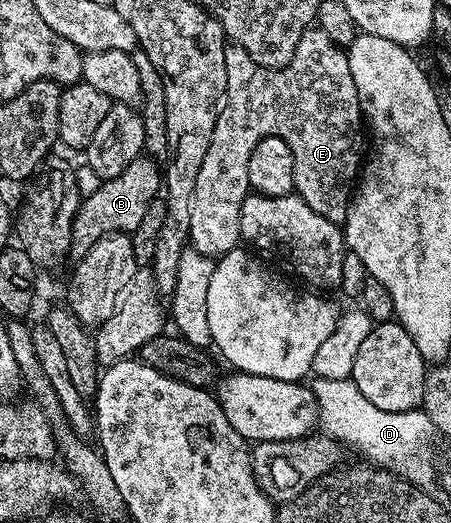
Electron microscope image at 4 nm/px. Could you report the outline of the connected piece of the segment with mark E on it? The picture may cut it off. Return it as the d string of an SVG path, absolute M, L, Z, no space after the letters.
M319 28L306 30L293 60L277 70L257 66L238 46L227 45L226 101L218 112L216 128L208 144L208 156L204 156L204 164L200 164L200 176L196 176L196 192L192 200L189 245L199 254L214 260L235 249L239 243L242 201L248 193L248 160L252 156L252 148L256 148L256 144L260 144L260 140L268 136L280 136L288 144L288 148L292 149L293 180L298 196L325 219L339 224L345 221L364 158L364 115L346 55L347 53Z

